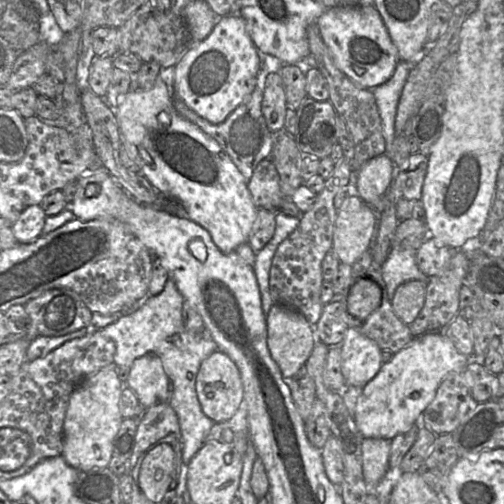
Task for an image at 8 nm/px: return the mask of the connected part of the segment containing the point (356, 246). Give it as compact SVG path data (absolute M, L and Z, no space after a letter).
M350 194L337 210L333 250L340 263L353 265L370 247L377 214L357 194Z

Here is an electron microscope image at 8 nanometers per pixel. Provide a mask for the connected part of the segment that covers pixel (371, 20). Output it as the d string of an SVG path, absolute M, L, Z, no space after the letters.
M374 5L327 8L316 24L335 65L355 84L373 89L392 77L400 61L399 53Z

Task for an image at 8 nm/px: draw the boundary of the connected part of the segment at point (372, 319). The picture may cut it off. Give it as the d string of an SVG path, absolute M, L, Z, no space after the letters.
M372 262L372 266L368 270L356 275L355 281L359 279L370 279L380 286L382 291L381 304L364 320L349 315L349 327L355 328L375 341L382 351L389 350L394 354L399 352L415 337L410 327L403 323L394 313L380 269Z

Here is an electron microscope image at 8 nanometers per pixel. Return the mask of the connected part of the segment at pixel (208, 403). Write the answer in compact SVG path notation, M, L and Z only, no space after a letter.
M221 350L214 351L201 363L196 377L196 392L202 411L214 423L227 422L243 411L244 391L239 369Z

